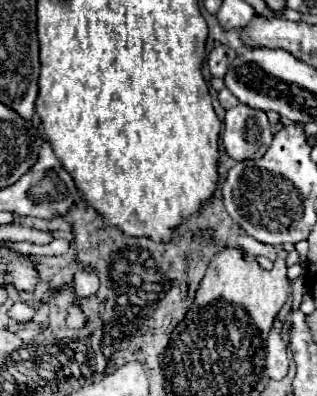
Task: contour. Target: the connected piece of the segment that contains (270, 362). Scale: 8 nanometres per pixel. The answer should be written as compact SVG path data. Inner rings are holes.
M276 321L274 329L268 337L268 347L266 347L266 357L264 357L264 369L262 373L272 377L272 379L282 379L286 377L288 371L288 357L286 357L286 345L280 335L282 323Z

